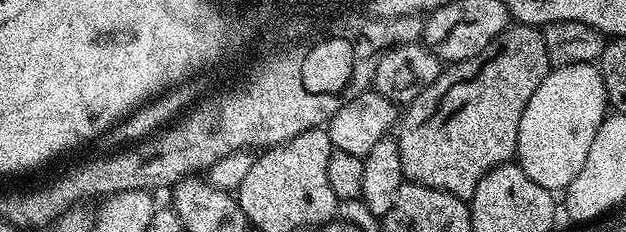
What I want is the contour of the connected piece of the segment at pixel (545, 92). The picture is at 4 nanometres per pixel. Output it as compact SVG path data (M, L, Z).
M577 64L552 69L537 92L533 92L521 116L518 165L542 188L552 192L566 191L577 172L585 168L585 156L589 156L589 148L593 148L593 140L608 110L607 93L598 65Z

